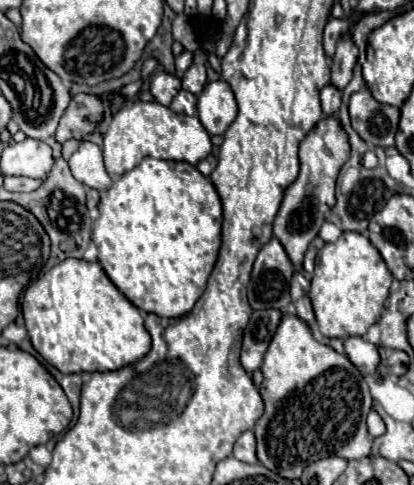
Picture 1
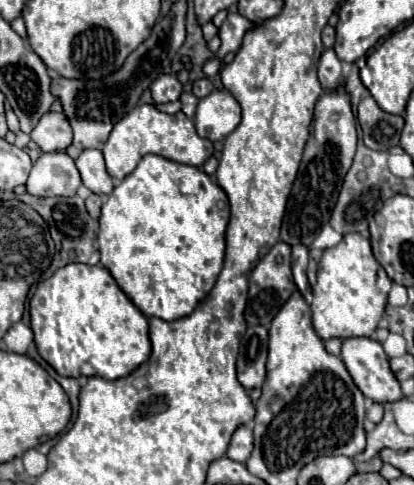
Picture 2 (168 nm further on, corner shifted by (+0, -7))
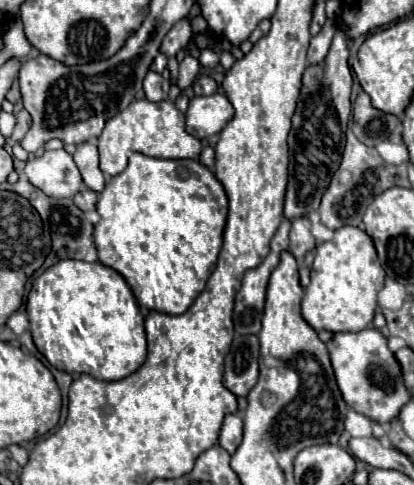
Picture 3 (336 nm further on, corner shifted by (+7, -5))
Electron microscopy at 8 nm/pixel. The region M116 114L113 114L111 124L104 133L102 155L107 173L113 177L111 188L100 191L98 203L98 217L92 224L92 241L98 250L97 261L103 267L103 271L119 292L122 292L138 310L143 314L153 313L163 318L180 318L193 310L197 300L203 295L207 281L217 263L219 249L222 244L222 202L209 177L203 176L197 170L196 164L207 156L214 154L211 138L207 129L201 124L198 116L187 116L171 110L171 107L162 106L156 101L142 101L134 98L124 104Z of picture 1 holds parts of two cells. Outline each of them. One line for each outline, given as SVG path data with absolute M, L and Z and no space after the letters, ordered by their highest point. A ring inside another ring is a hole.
M134 98L113 114L111 124L104 133L102 155L107 173L113 178L129 172L146 157L157 160L187 162L196 166L214 154L211 138L198 116L187 116L162 106L156 101Z
M146 157L135 166L125 172L121 177L113 178L111 188L100 191L100 201L98 203L98 217L92 224L92 241L98 250L97 261L103 267L103 271L119 292L122 292L138 310L143 314L153 313L163 318L180 318L193 310L197 300L203 295L207 281L217 263L219 249L222 244L222 202L209 177L203 176L196 166L187 162L174 162L167 160L157 160Z

